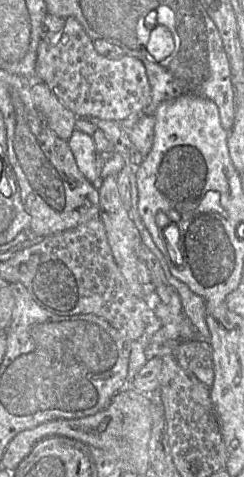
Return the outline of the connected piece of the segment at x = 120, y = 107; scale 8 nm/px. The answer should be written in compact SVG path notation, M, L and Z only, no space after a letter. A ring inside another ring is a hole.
M74 17L65 19L56 44L41 41L35 72L36 77L77 117L92 116L102 120L122 121L133 113L142 112L151 100L151 86L143 62L126 54L118 59L100 55Z

